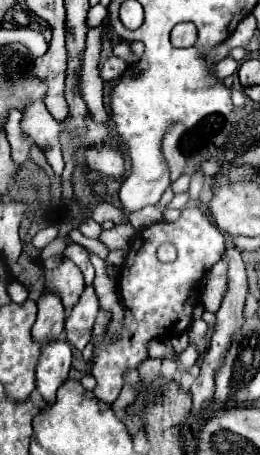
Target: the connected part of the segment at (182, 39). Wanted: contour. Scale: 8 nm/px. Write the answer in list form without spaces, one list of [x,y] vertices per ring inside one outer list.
[[[179,23],[170,33],[170,40],[174,47],[188,48],[194,46],[197,41],[196,27],[193,23]]]

